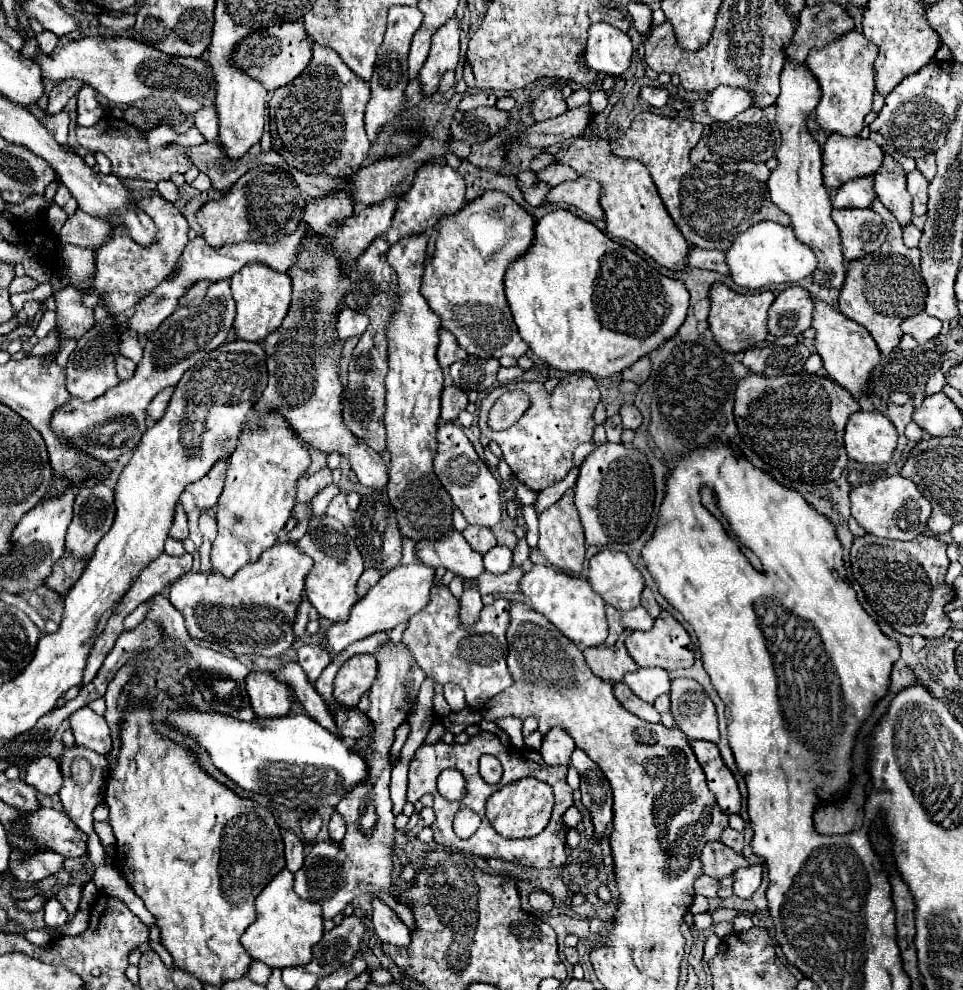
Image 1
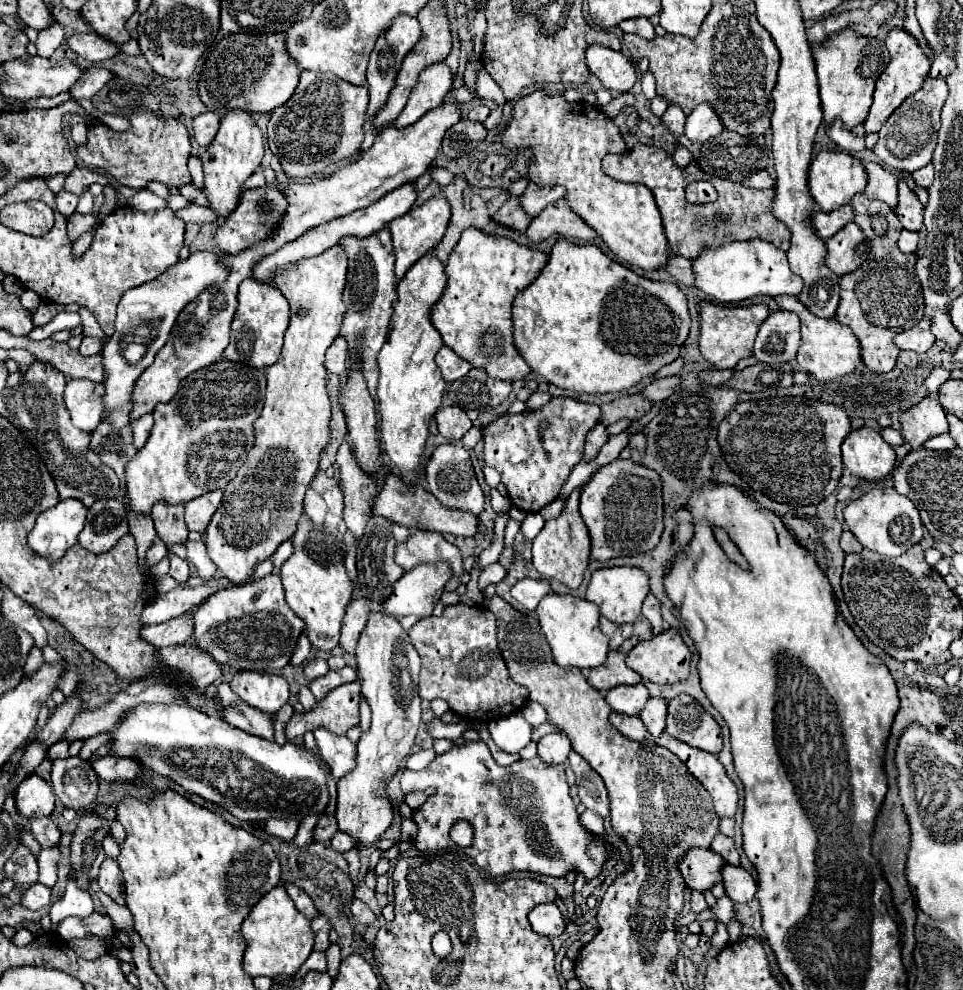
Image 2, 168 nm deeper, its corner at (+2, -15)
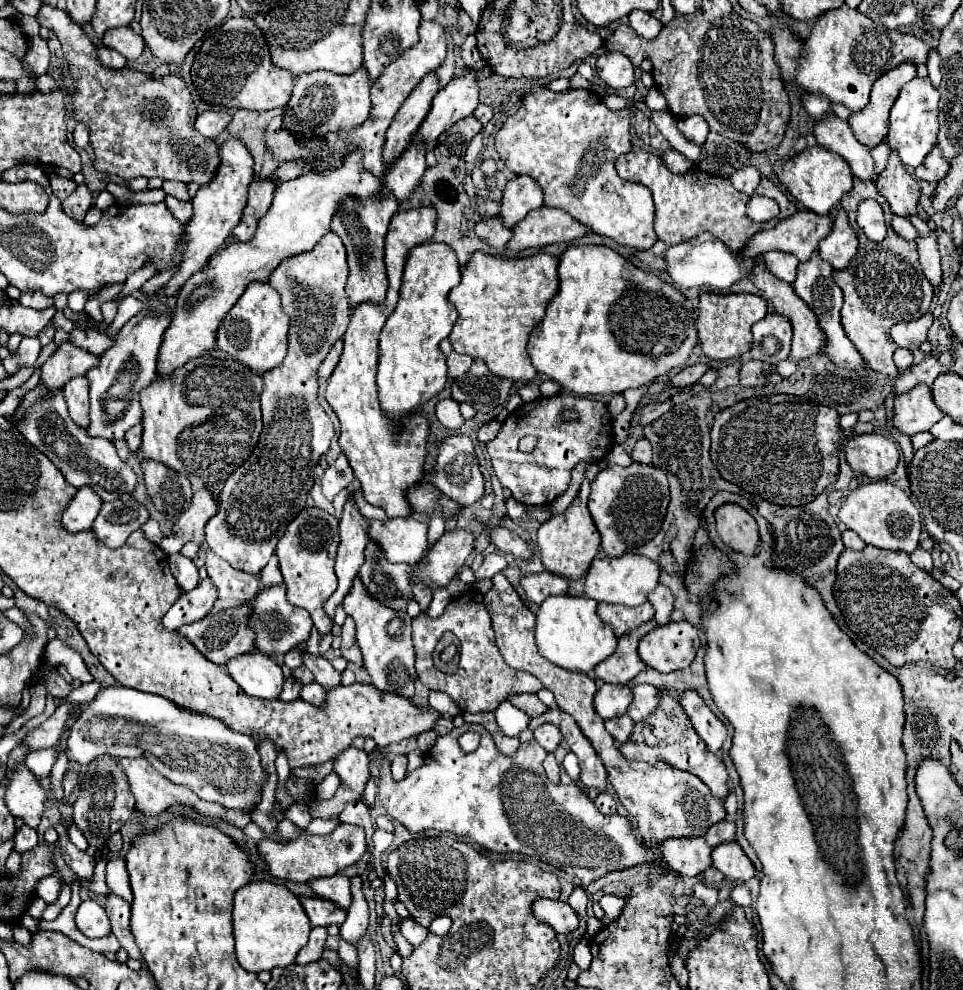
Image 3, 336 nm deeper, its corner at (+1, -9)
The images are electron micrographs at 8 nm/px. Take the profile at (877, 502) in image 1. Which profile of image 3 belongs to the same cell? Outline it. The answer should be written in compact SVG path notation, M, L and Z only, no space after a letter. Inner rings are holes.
M876 481L868 485L860 485L854 489L838 513L840 521L852 529L866 545L874 545L880 549L892 551L914 551L920 539L920 513L910 501L908 493L898 489L888 481Z

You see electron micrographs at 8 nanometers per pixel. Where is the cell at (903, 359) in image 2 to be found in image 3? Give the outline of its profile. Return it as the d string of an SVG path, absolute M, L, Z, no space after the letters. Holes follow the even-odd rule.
M897 348L896 351L894 351L894 363L896 363L898 369L910 367L913 363L912 351L904 348Z

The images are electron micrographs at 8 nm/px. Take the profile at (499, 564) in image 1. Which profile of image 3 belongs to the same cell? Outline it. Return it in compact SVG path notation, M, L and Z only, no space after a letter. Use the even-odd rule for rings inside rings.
M490 553L488 557L484 557L484 563L480 565L480 569L476 571L478 579L492 579L496 573L500 573L506 567L506 559L502 553Z

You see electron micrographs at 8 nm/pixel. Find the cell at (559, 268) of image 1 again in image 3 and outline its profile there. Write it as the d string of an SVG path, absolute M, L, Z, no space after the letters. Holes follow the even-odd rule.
M604 245L568 247L560 259L558 275L560 289L548 303L542 323L532 331L528 341L528 353L538 373L544 373L578 395L614 395L630 387L650 385L686 365L698 343L696 321L686 307L686 297L676 287L652 273L644 273Z

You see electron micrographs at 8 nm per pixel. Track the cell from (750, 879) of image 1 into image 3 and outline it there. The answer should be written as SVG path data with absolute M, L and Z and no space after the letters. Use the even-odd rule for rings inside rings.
M736 841L720 843L712 851L712 865L732 883L746 883L754 875L754 865Z

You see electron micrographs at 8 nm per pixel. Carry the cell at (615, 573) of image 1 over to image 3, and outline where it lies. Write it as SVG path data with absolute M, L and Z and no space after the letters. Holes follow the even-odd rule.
M626 553L622 557L606 557L606 555L598 555L594 557L594 561L590 563L586 581L584 581L584 591L586 597L594 599L594 601L604 601L604 603L620 603L620 605L642 605L648 599L648 593L658 585L658 563L648 561L642 555L634 555L634 553Z

